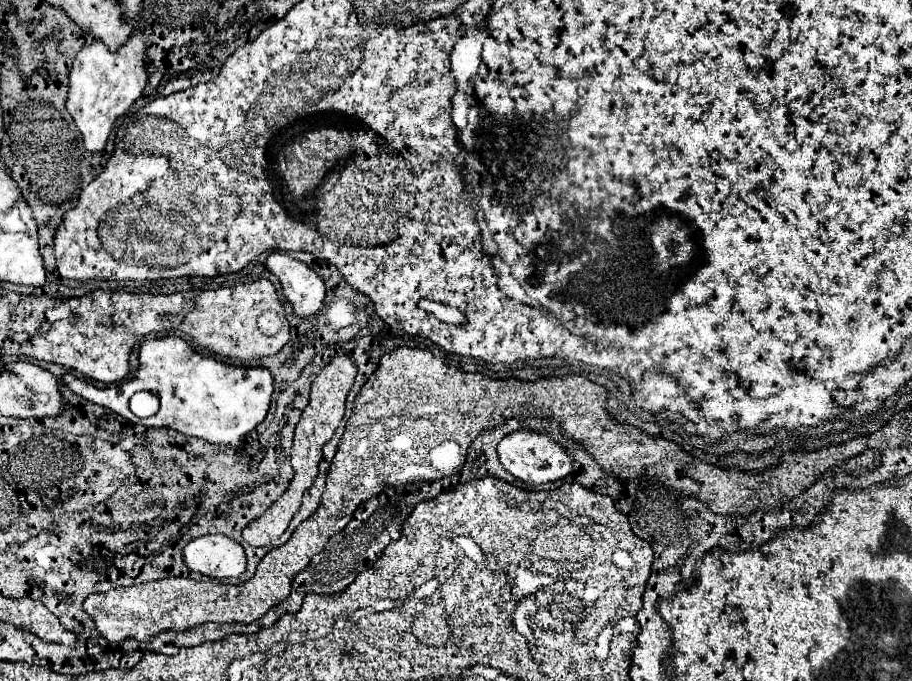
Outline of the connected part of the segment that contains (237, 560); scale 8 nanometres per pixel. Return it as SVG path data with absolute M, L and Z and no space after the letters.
M203 535L193 539L185 545L183 555L191 571L215 579L237 579L247 569L245 549L227 535Z

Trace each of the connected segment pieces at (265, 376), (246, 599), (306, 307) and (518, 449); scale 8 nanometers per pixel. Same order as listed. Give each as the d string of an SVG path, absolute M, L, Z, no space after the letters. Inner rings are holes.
M181 337L143 341L139 353L139 373L127 383L91 387L87 381L81 381L73 375L65 375L63 381L83 399L107 407L131 423L141 423L147 427L169 427L209 443L225 443L233 447L239 447L245 435L265 419L273 395L273 375L269 369L221 363L215 357L197 353ZM137 391L155 391L155 395L159 395L161 405L153 417L141 419L129 411L129 399Z
M327 481L319 509L295 529L285 545L271 549L271 553L259 561L257 571L249 581L241 585L221 585L169 577L157 583L119 587L111 593L89 595L83 607L95 619L97 631L107 641L115 643L125 639L147 643L161 631L187 631L203 623L253 623L289 597L293 577L309 567L311 557L325 547L337 529L343 529L353 519L353 513L353 485L337 485L337 481Z
M277 251L267 257L265 265L281 281L283 295L293 305L297 317L313 317L323 309L325 283L313 269Z
M529 429L513 431L513 433L509 433L507 437L501 439L501 443L497 445L497 453L499 453L501 465L513 477L517 477L521 481L527 481L527 483L557 481L557 479L567 477L573 469L569 453L565 451L563 445L555 443L553 435L549 435L549 433L537 433L537 431L529 431Z

